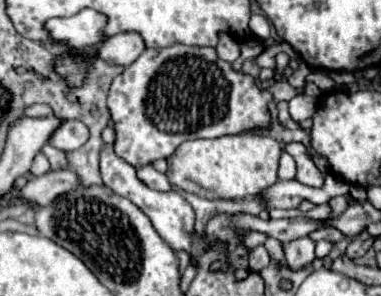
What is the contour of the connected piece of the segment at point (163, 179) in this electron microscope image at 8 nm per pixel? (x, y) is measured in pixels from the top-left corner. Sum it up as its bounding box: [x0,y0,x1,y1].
[137,165,171,191]

